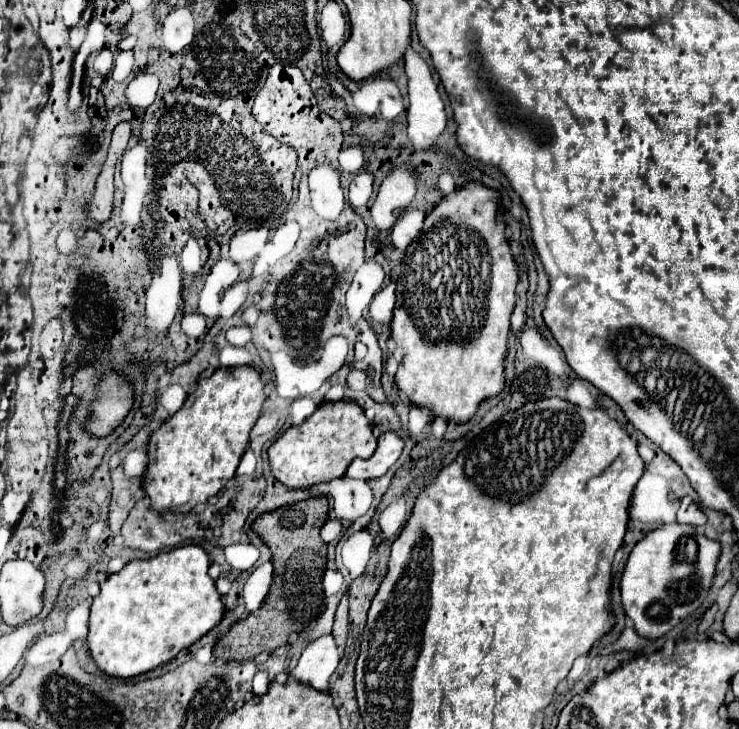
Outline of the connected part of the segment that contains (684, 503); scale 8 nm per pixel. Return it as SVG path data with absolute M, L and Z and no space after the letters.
M685 496L685 498L681 500L681 508L679 508L679 512L677 512L677 522L679 522L679 524L705 526L707 516L705 516L705 512L703 512L689 496Z

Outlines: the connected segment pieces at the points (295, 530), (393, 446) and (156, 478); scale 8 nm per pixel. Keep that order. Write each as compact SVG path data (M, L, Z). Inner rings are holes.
M317 496L265 512L253 522L253 530L273 552L275 574L271 590L257 612L251 612L247 618L235 622L227 630L227 634L219 638L219 642L215 644L217 664L243 658L253 660L261 652L275 652L279 646L287 644L289 634L293 634L295 630L301 632L309 624L309 620L321 614L321 580L327 566L327 544L321 540L319 530L327 520L327 510L327 496Z
M389 430L381 434L379 446L371 458L353 460L353 464L347 470L347 476L361 478L361 480L379 478L395 464L395 460L401 456L401 450L403 450L403 438L397 432Z
M237 366L237 368L217 368L213 376L201 378L197 384L197 390L193 390L183 408L175 412L167 422L159 426L151 434L149 440L149 466L143 476L145 494L151 500L151 506L165 514L165 512L177 512L187 514L197 504L205 504L211 496L219 494L221 488L235 476L237 464L247 448L249 432L255 426L263 402L265 402L265 382L261 380L261 374L253 366Z

